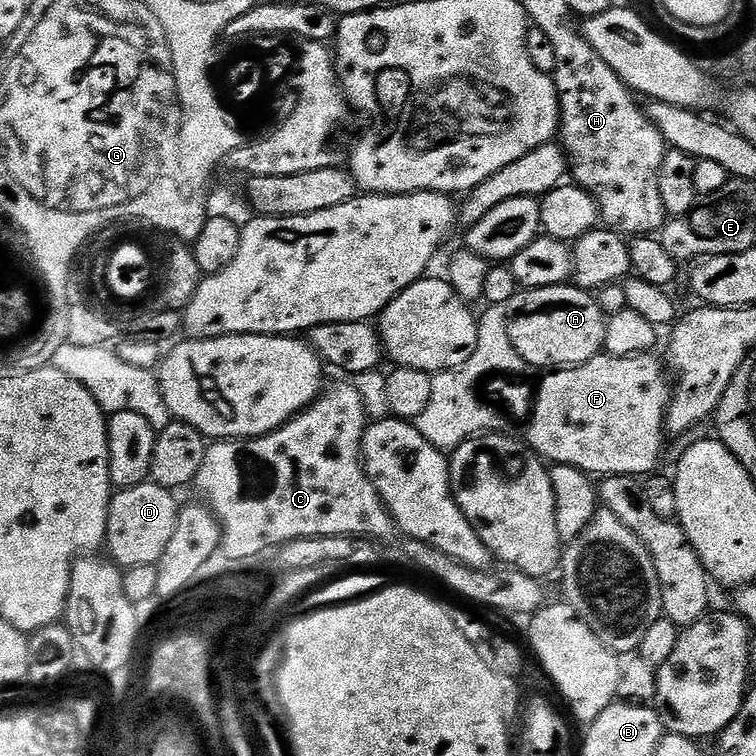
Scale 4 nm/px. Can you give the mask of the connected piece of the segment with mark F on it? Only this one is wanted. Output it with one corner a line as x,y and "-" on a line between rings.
601,354
574,368
552,370
541,379
536,424
529,424
526,443
537,456
552,464
565,464
596,478
606,476
647,477
655,473
664,452
668,403
672,400
666,364
656,354
609,356

